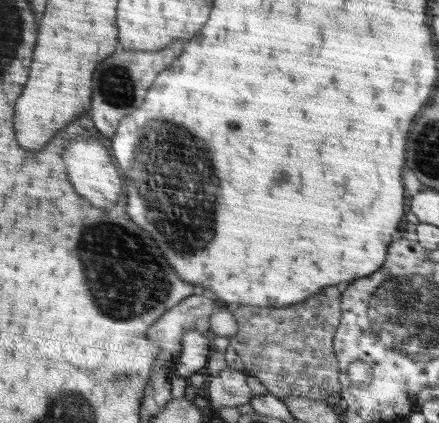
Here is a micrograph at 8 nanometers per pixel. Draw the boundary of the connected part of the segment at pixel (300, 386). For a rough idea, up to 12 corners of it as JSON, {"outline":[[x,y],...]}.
{"outline":[[341,293],[233,311],[230,345],[268,393],[339,393]]}

